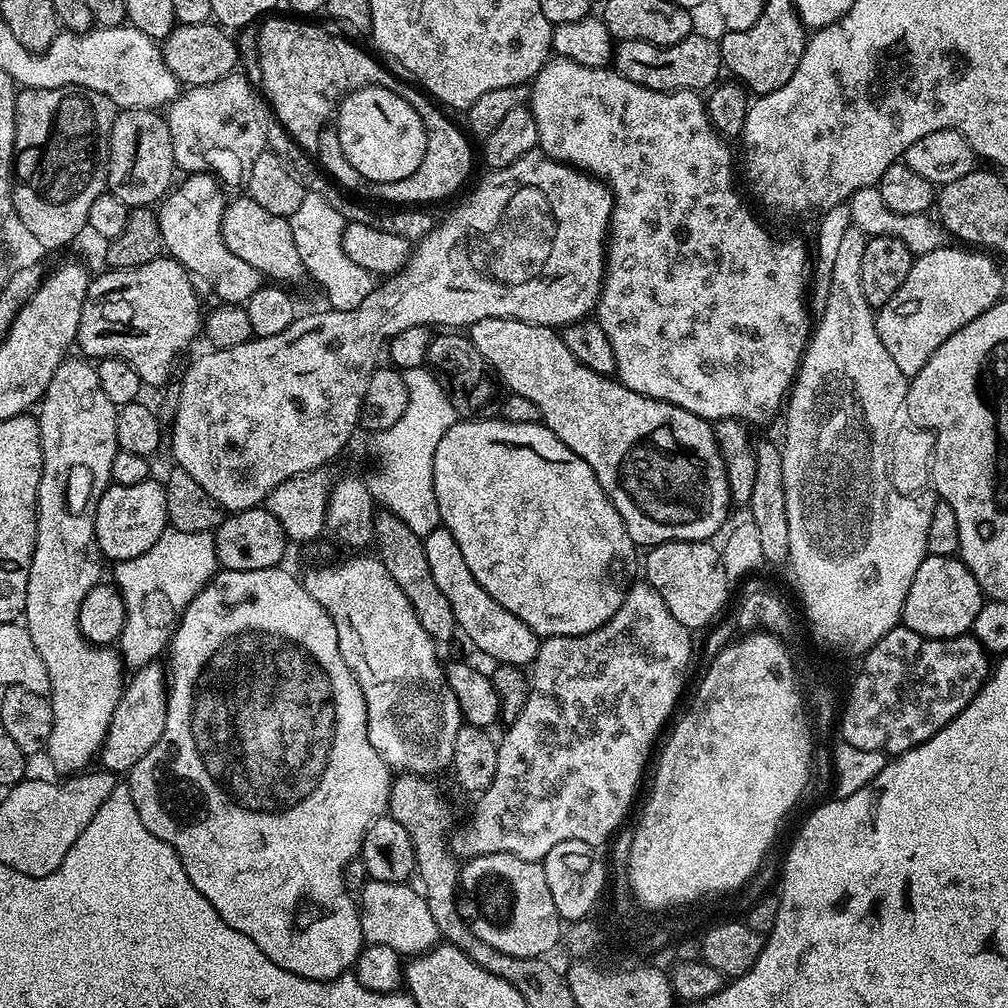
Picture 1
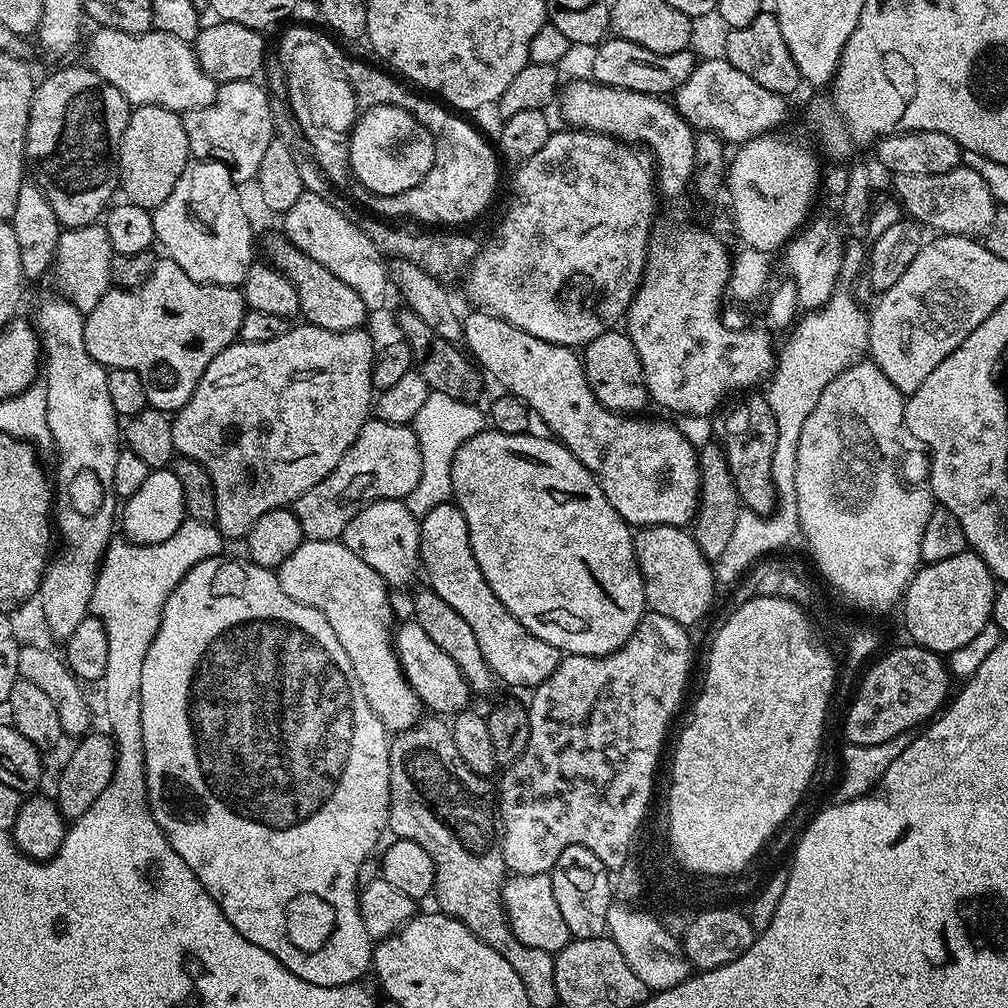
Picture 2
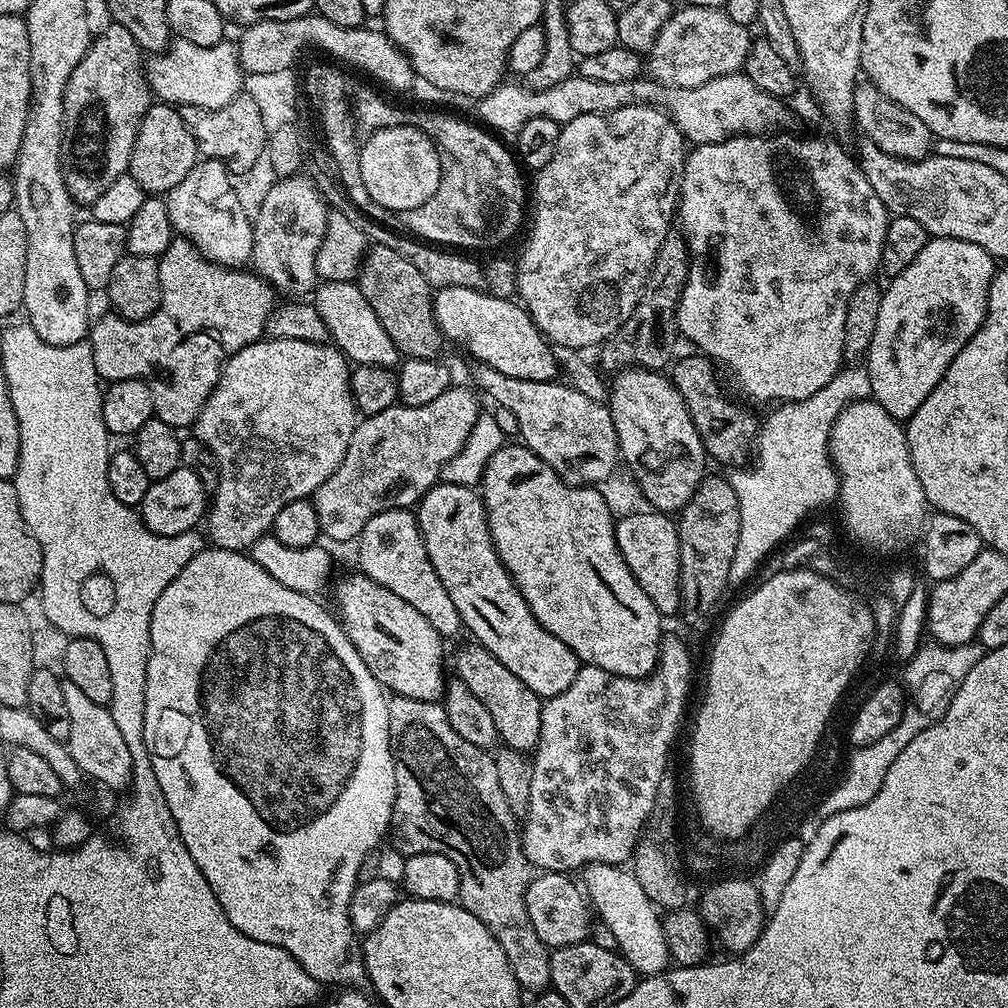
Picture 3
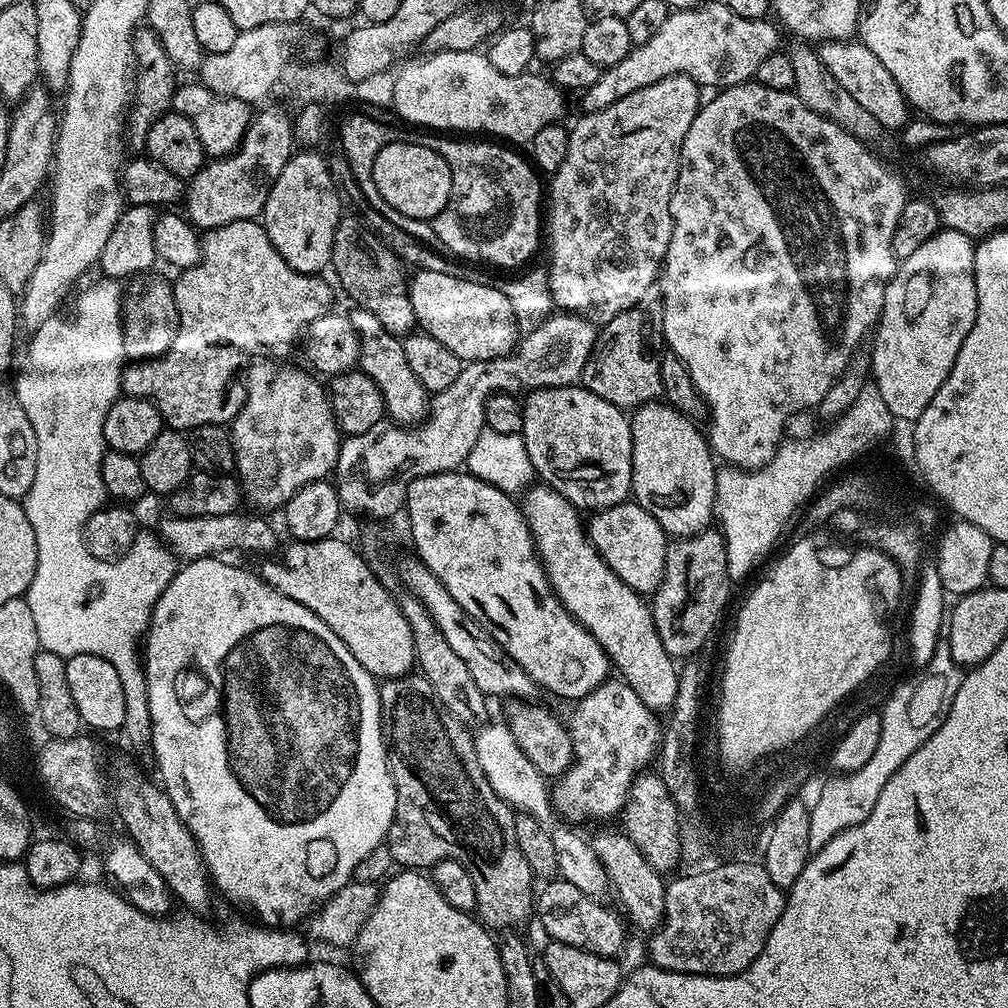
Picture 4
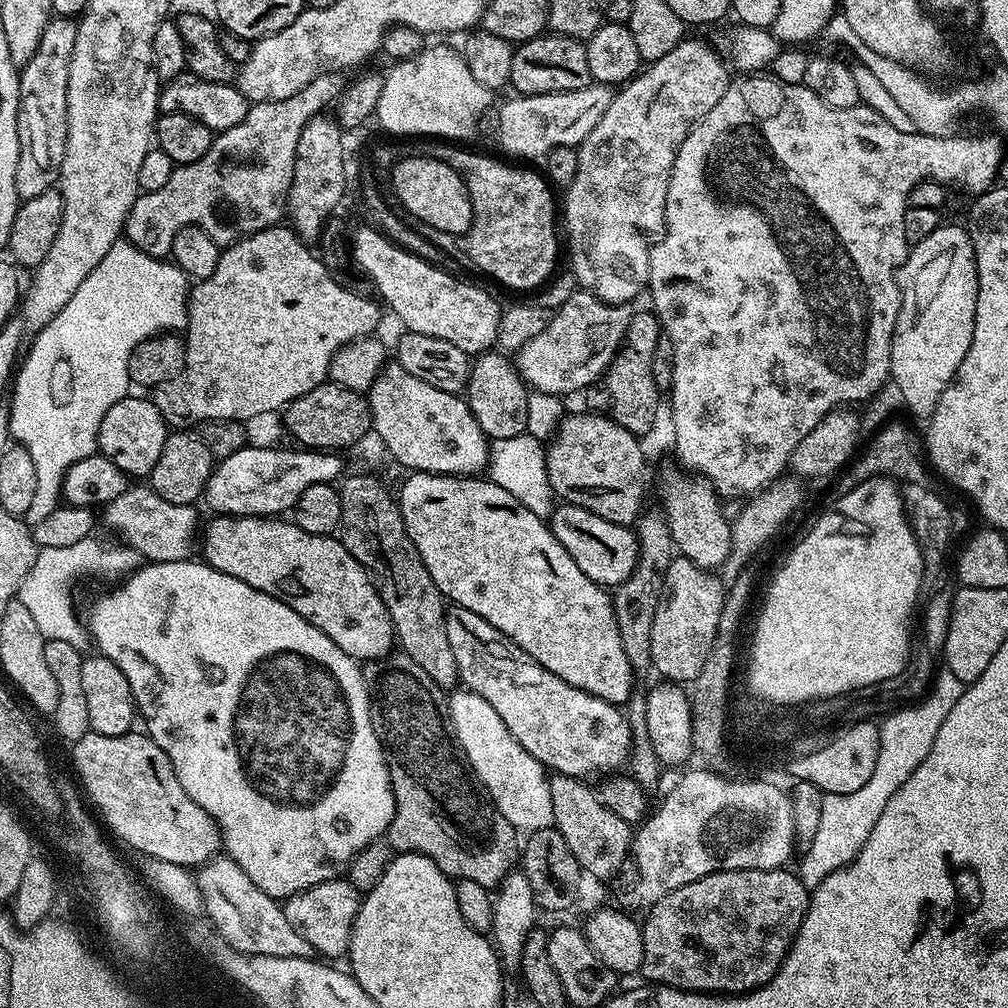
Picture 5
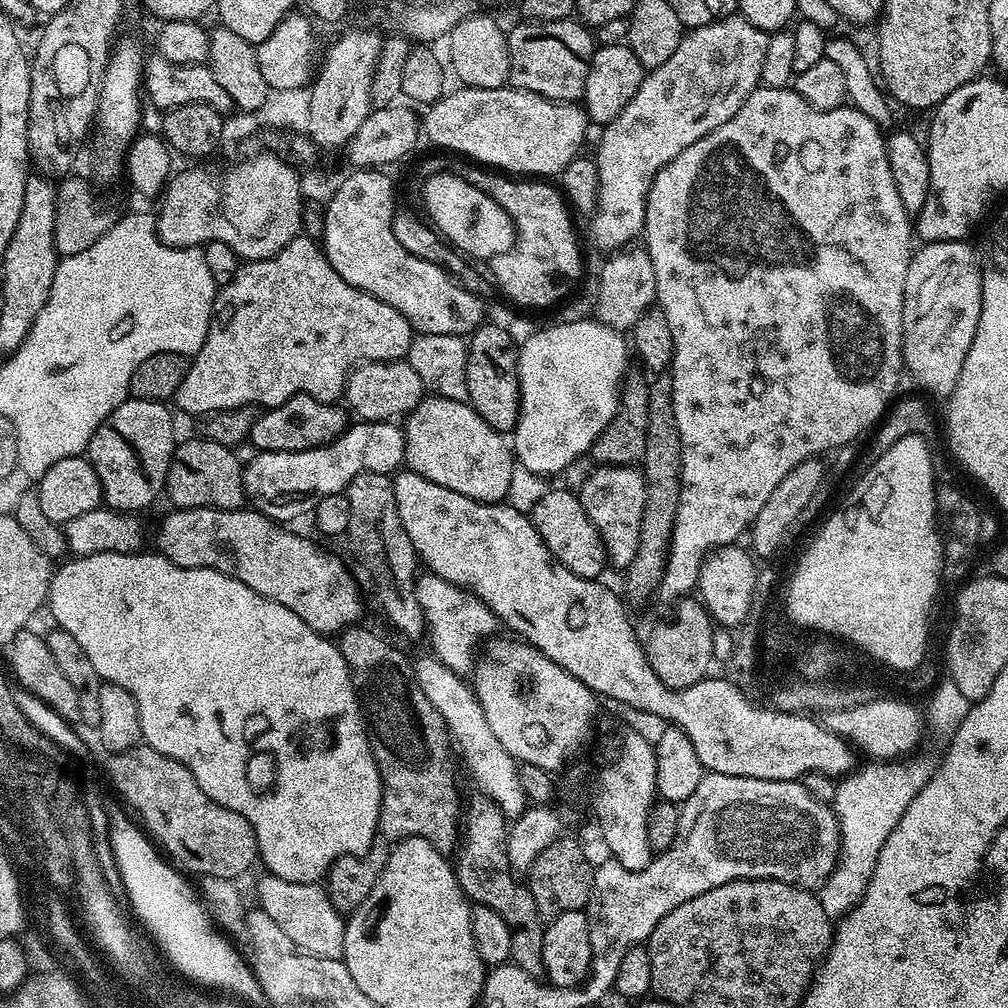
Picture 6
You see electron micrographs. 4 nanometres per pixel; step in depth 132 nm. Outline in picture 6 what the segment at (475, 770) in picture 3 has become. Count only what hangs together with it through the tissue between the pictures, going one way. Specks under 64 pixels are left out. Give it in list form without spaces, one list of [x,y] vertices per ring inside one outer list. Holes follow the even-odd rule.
[[[353,626],[338,636],[338,647],[348,664],[352,685],[360,701],[362,715],[370,729],[372,756],[380,771],[380,785],[384,787],[380,803],[378,832],[389,842],[408,840],[411,836],[430,842],[439,852],[448,854],[457,847],[458,833],[462,828],[462,796],[456,789],[456,764],[452,761],[454,748],[442,714],[430,706],[430,698],[422,694],[414,675],[413,665],[398,649],[375,636],[368,628]]]

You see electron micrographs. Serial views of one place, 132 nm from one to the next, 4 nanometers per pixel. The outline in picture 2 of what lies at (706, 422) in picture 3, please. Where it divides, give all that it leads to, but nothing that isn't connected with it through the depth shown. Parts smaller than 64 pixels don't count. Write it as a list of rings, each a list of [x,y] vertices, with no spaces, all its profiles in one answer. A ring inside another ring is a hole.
[[[748,394],[736,402],[729,412],[721,411],[715,417],[715,439],[726,454],[726,462],[736,483],[741,505],[759,516],[770,516],[776,510],[778,499],[772,481],[774,446],[778,442],[778,422],[774,422],[774,410],[770,410],[767,395]]]

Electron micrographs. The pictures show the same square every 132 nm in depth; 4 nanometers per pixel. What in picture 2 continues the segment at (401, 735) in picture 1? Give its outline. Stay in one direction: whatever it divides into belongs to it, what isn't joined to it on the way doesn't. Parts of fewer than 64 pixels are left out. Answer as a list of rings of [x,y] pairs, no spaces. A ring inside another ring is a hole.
[[[310,540],[304,543],[282,562],[278,569],[280,588],[294,602],[302,602],[306,606],[316,608],[330,622],[330,630],[342,642],[342,650],[346,650],[346,658],[350,658],[350,666],[354,666],[354,674],[358,674],[358,682],[362,686],[362,694],[366,694],[366,702],[370,702],[370,710],[378,714],[389,733],[404,732],[407,728],[415,728],[422,719],[422,705],[418,694],[412,689],[403,666],[397,656],[394,643],[394,623],[392,624],[392,600],[388,597],[390,586],[380,577],[378,570],[370,570],[354,550],[350,550],[340,540]]]

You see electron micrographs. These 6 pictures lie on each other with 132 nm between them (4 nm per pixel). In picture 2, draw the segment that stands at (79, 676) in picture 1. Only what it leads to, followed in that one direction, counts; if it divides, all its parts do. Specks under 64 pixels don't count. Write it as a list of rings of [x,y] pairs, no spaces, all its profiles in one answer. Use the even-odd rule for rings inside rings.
[[[53,294],[49,300],[37,306],[34,319],[34,327],[42,345],[42,370],[48,374],[48,380],[43,381],[46,390],[46,422],[50,426],[54,452],[60,455],[56,476],[54,472],[54,528],[59,543],[60,540],[64,543],[60,553],[57,556],[55,553],[44,569],[38,601],[45,626],[60,642],[67,641],[68,636],[74,634],[74,626],[78,626],[78,622],[89,615],[94,582],[100,573],[100,563],[104,561],[104,551],[113,543],[112,524],[114,528],[114,517],[118,512],[118,497],[112,479],[114,462],[118,462],[118,454],[122,450],[122,424],[114,410],[114,402],[110,402],[110,390],[106,387],[108,369],[90,358],[90,350],[86,350],[84,317],[85,313],[79,312],[69,300]]]

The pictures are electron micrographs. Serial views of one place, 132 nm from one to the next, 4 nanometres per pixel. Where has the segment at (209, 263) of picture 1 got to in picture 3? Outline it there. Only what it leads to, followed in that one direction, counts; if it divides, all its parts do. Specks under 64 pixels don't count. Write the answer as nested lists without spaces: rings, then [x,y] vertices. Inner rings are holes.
[[[201,159],[192,167],[190,174],[186,174],[186,178],[182,178],[178,186],[174,186],[174,190],[166,194],[166,203],[173,233],[185,236],[206,259],[213,260],[216,264],[225,264],[227,268],[244,268],[252,258],[253,217],[244,209],[232,180],[233,173],[228,171],[221,160]]]

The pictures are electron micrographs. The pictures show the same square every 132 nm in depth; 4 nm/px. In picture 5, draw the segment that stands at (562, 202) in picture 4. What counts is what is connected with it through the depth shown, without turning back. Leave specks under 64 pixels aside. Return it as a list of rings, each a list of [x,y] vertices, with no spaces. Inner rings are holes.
[[[691,38],[681,40],[678,46],[674,46],[674,50],[670,50],[670,54],[666,54],[666,58],[658,58],[657,60],[651,61],[643,71],[633,76],[627,84],[623,85],[623,87],[613,95],[609,109],[606,110],[602,118],[599,119],[594,130],[590,131],[589,136],[576,148],[576,153],[578,154],[578,174],[574,174],[574,182],[570,182],[570,186],[563,193],[564,204],[562,200],[562,228],[563,231],[564,228],[568,231],[566,252],[572,255],[570,270],[576,275],[577,285],[579,285],[583,291],[594,293],[599,300],[604,300],[607,304],[628,304],[632,302],[632,299],[634,299],[640,291],[645,291],[645,289],[648,288],[650,242],[663,237],[664,234],[666,190],[670,186],[670,174],[674,166],[674,158],[678,154],[682,142],[690,134],[692,127],[700,121],[703,116],[710,114],[710,110],[714,110],[714,106],[718,106],[718,98],[722,98],[722,94],[726,94],[730,83],[730,75],[728,76],[728,72],[730,73],[729,65],[721,53],[720,56],[704,40],[691,40]]]

